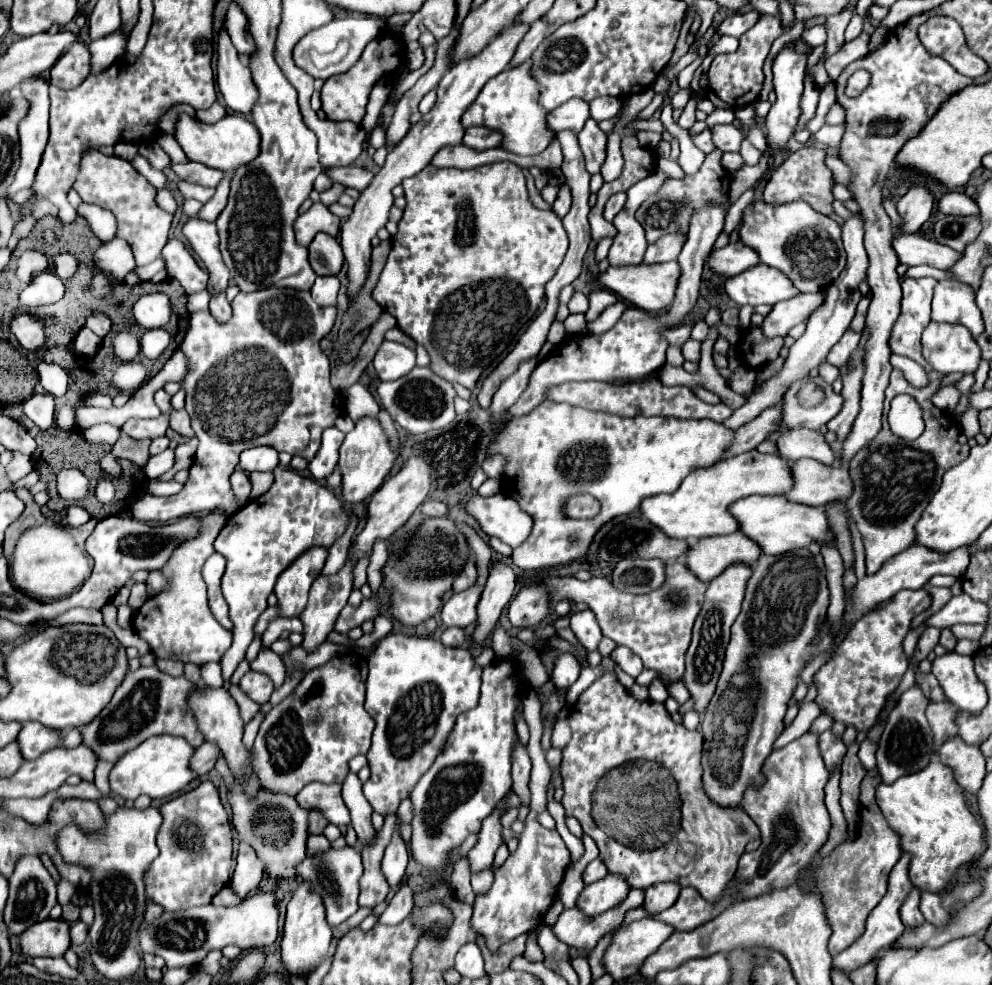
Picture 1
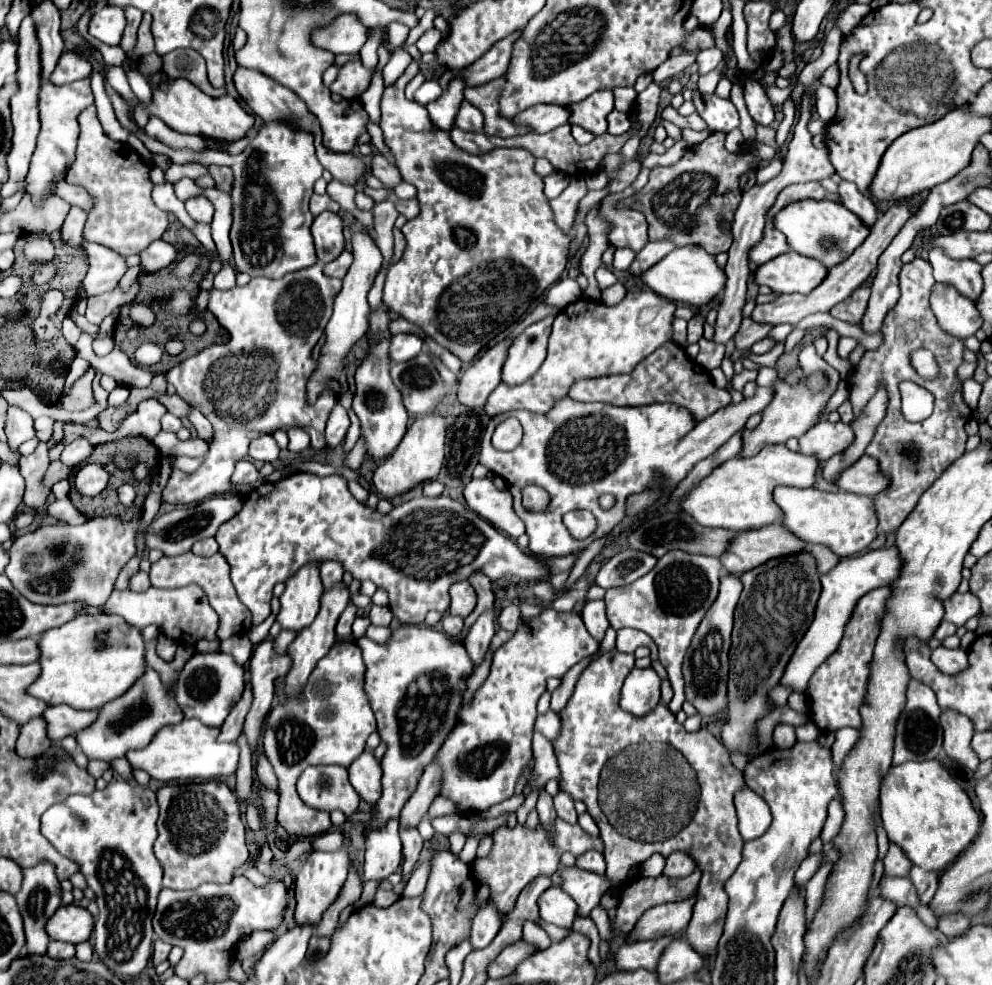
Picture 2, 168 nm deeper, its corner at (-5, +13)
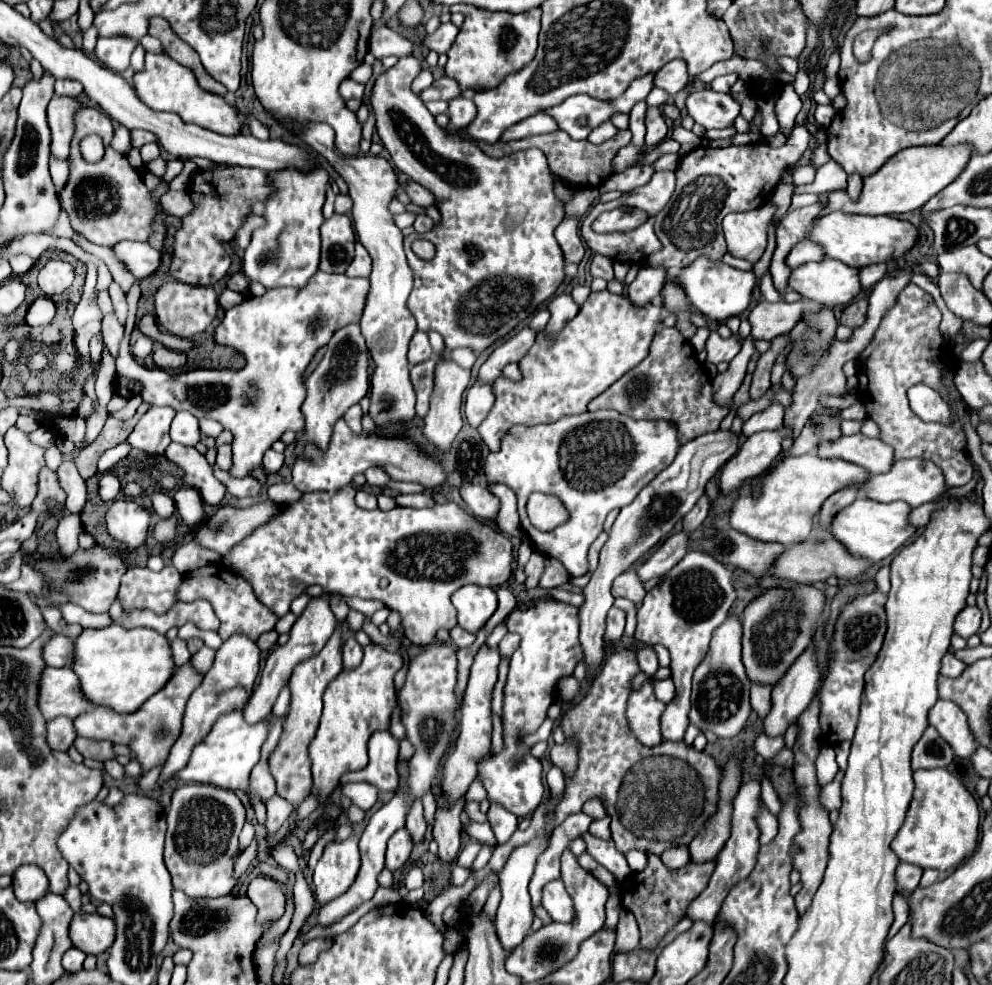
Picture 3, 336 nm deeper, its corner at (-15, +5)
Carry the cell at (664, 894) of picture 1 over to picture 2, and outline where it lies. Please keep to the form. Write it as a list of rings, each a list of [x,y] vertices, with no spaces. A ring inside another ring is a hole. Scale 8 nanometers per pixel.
[[[673,853],[667,857],[667,863],[665,863],[665,871],[663,875],[669,877],[669,879],[681,879],[681,877],[687,877],[695,871],[695,863],[689,855],[685,853]]]

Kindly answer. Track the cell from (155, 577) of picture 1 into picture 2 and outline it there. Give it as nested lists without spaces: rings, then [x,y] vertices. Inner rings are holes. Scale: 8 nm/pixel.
[[[191,551],[177,555],[177,557],[161,557],[157,563],[151,565],[151,587],[165,587],[165,589],[175,589],[175,587],[185,587],[189,583],[197,583],[203,587],[203,591],[209,597],[211,607],[219,613],[221,625],[219,625],[219,639],[229,639],[231,635],[237,633],[247,633],[249,631],[249,621],[245,621],[245,605],[239,601],[235,587],[229,579],[229,563],[221,553],[215,553],[213,557],[197,557]]]

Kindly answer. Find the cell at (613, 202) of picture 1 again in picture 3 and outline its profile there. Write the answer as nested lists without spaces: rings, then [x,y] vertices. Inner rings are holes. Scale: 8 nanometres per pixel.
[[[643,165],[643,167],[631,167],[631,169],[625,169],[623,173],[615,173],[611,175],[611,179],[607,179],[607,183],[601,183],[599,191],[605,193],[605,191],[611,191],[611,189],[619,189],[623,193],[629,193],[637,187],[641,187],[643,183],[647,183],[653,175],[653,167],[651,165]]]

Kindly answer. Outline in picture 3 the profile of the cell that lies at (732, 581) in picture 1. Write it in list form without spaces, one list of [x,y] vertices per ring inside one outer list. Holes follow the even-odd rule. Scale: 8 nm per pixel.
[[[729,617],[721,627],[715,629],[711,639],[711,649],[703,663],[693,675],[693,695],[689,721],[701,731],[711,731],[717,737],[735,737],[747,723],[751,713],[749,687],[743,661],[741,661],[741,623],[737,617]]]

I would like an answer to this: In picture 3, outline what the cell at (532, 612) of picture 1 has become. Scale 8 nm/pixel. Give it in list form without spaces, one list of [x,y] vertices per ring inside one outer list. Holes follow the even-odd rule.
[[[507,633],[507,635],[503,637],[503,641],[499,643],[499,655],[501,655],[501,659],[509,659],[509,657],[515,653],[517,645],[519,645],[519,635]]]

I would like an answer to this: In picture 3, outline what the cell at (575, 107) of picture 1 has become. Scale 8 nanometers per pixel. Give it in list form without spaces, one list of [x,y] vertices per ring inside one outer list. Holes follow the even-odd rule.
[[[535,113],[523,121],[519,121],[515,127],[509,127],[507,131],[503,131],[501,141],[515,141],[515,139],[525,139],[531,135],[543,135],[543,133],[551,133],[557,129],[557,123],[543,113]]]

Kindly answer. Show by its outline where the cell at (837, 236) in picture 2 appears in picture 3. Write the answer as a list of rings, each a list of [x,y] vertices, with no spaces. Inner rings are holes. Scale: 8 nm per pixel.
[[[829,213],[813,223],[811,241],[825,249],[825,255],[839,259],[851,267],[867,267],[875,263],[889,263],[891,259],[903,257],[919,239],[915,225],[889,215],[849,215],[849,213]]]

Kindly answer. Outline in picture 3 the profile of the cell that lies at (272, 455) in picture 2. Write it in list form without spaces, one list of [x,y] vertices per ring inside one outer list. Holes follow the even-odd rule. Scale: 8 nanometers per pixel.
[[[269,449],[263,457],[263,467],[269,471],[269,473],[277,473],[283,465],[283,453],[275,453],[273,449]]]

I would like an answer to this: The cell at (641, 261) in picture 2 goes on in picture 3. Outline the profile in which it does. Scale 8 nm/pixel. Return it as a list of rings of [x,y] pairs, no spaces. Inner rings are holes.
[[[645,265],[637,273],[637,279],[627,287],[627,297],[631,299],[631,303],[635,303],[635,307],[647,305],[659,297],[659,291],[663,287],[663,279],[665,279],[663,267]]]

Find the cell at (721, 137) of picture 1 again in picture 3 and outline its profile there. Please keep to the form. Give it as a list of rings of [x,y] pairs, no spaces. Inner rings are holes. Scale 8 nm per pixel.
[[[713,89],[693,91],[685,105],[687,115],[707,129],[725,129],[733,125],[735,117],[739,115],[739,105],[731,99],[731,95],[715,93]]]

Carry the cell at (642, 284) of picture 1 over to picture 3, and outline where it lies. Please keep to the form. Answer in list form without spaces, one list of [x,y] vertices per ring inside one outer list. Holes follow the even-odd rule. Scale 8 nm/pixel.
[[[699,257],[695,263],[685,267],[677,275],[677,283],[683,285],[693,309],[701,311],[703,315],[715,321],[725,321],[729,317],[741,315],[749,307],[753,299],[753,289],[757,285],[757,277],[753,271],[741,271],[725,265],[723,261],[709,261],[707,257]]]

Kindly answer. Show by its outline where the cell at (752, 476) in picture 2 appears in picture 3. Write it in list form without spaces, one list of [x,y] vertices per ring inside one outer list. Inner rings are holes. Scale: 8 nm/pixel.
[[[807,453],[801,457],[787,457],[769,475],[763,477],[761,485],[763,493],[759,499],[751,497],[753,491],[751,485],[743,485],[739,489],[739,497],[733,503],[729,517],[731,527],[751,535],[753,539],[775,541],[785,547],[803,543],[809,539],[815,525],[815,515],[819,513],[825,499],[847,485],[863,487],[869,477],[871,471],[847,463],[843,459],[821,459],[815,453]]]

